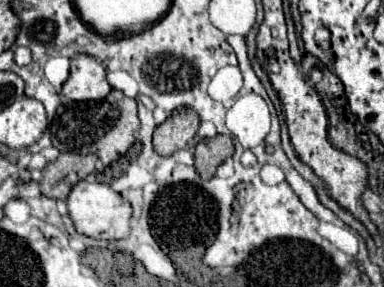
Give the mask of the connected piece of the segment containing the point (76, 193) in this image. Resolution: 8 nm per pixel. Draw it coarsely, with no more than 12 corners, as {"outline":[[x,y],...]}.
{"outline":[[87,176],[72,188],[70,218],[80,234],[122,240],[130,202]]}

